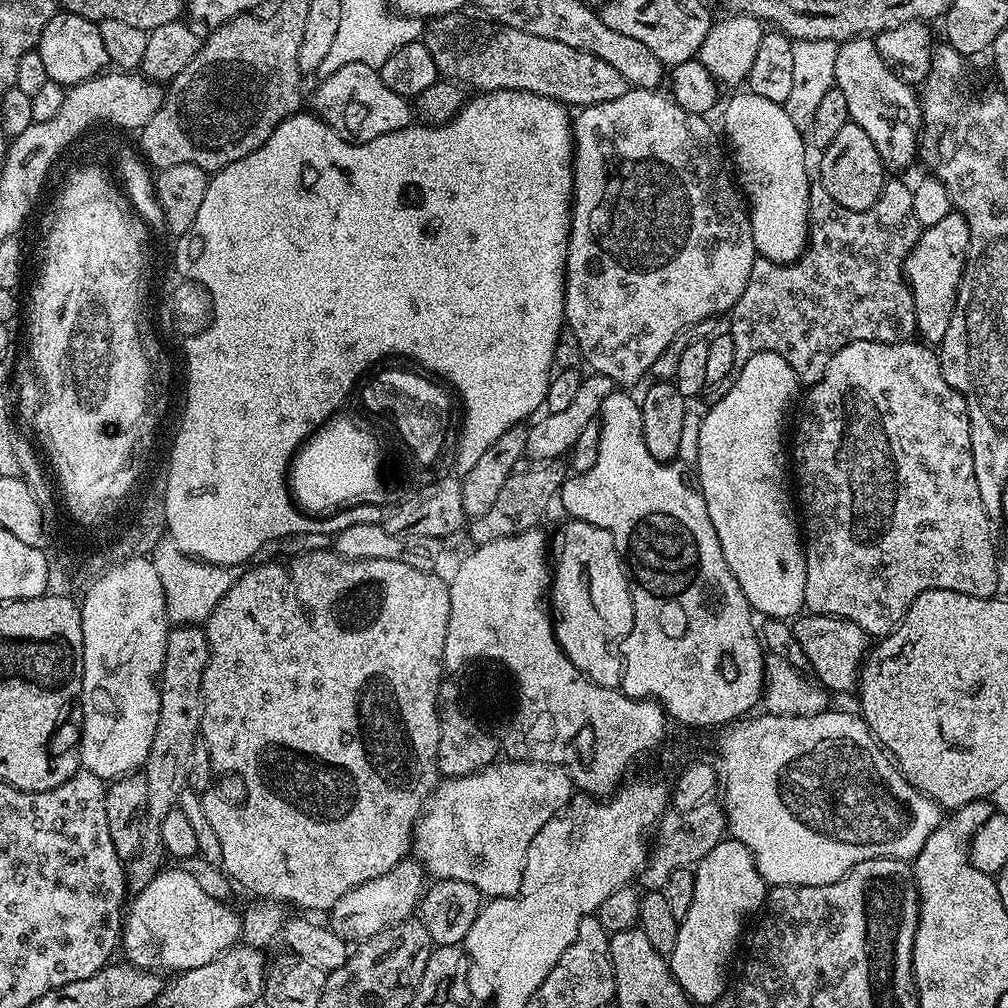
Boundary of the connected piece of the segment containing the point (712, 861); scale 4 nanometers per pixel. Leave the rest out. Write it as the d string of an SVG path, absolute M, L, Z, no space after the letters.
M731 838L719 840L714 850L694 865L692 877L694 898L690 898L690 910L679 920L678 942L674 942L670 967L678 986L682 986L693 1005L700 1006L714 1003L723 994L728 984L728 963L740 935L741 940L745 935L744 923L764 906L766 885L750 850Z

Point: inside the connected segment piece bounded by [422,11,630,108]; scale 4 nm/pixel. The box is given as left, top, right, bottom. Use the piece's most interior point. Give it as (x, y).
(489, 57)

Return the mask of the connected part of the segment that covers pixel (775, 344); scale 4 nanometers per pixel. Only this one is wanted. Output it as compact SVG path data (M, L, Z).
M885 179L882 194L878 198L878 202L874 202L874 206L870 206L870 210L846 210L846 206L838 206L838 202L834 202L834 198L830 198L830 194L826 194L826 190L820 183L813 183L810 187L810 202L808 203L808 247L790 264L776 264L772 260L756 259L754 266L750 266L750 278L746 282L746 290L742 290L742 298L738 298L738 302L732 308L730 331L734 338L734 369L739 370L754 354L773 352L786 358L786 362L790 362L797 381L801 385L811 386L824 377L826 366L830 366L830 358L834 358L834 354L838 354L838 350L842 350L842 346L846 346L850 342L873 340L887 344L900 344L904 340L913 339L917 335L916 311L914 310L912 289L908 287L904 275L904 259L912 252L921 231L918 218L914 214L912 190L907 183L904 185L900 180Z

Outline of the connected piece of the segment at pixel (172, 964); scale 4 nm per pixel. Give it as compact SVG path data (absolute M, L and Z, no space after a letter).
M182 866L165 867L156 873L156 876L145 888L139 889L136 896L131 897L126 908L126 915L122 920L122 952L126 955L127 963L133 968L147 968L149 970L163 970L168 974L179 974L206 966L214 958L218 958L227 948L233 947L242 936L242 916L231 907L231 903L210 898L198 881L190 878Z

